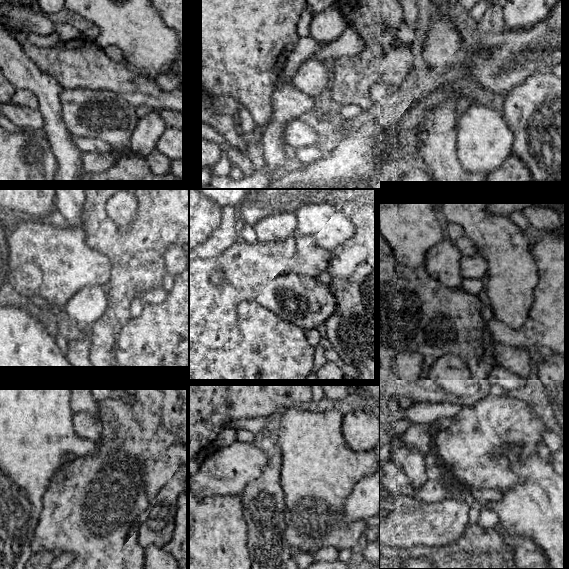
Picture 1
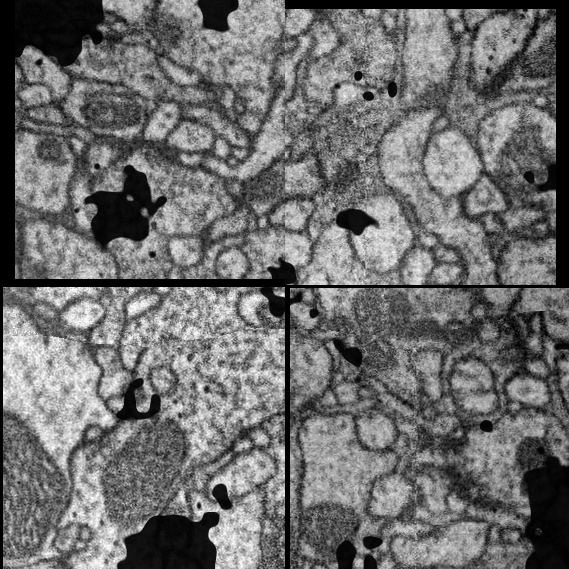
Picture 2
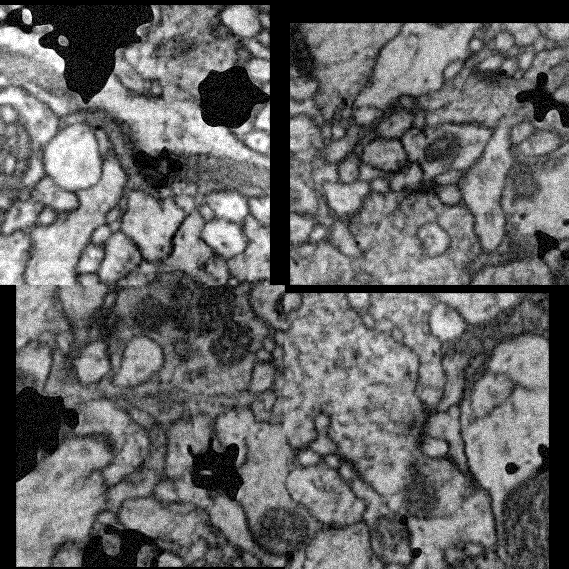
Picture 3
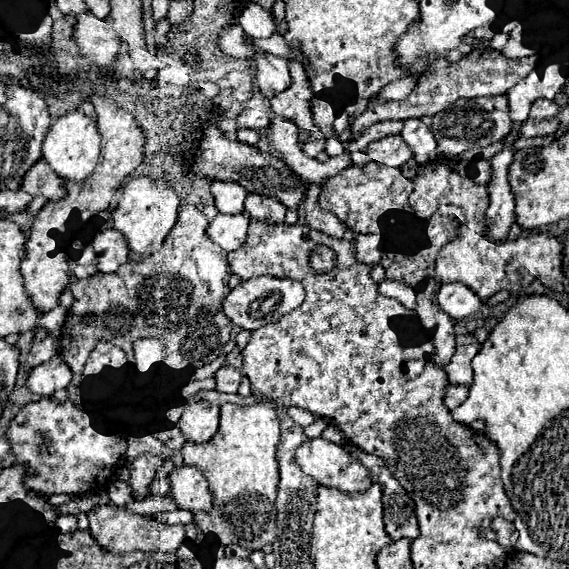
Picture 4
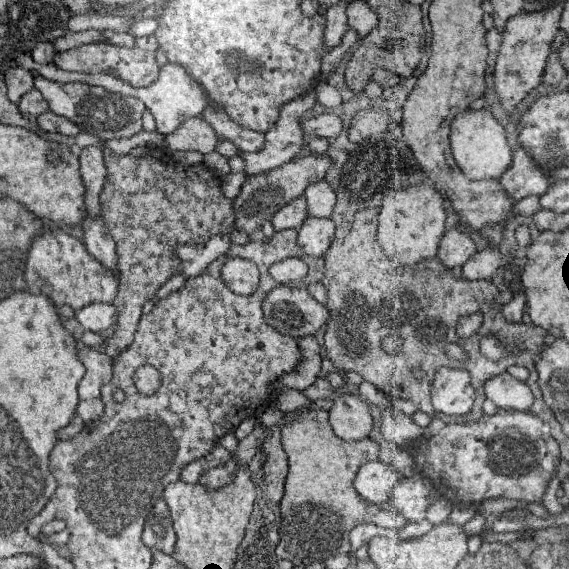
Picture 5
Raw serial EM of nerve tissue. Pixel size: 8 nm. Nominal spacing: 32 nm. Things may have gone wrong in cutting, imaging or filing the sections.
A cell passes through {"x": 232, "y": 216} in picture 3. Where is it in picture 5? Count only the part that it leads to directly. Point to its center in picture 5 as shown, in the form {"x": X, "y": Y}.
{"x": 321, "y": 200}

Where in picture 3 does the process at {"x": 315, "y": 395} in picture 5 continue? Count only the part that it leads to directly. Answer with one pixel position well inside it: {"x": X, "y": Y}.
{"x": 262, "y": 374}

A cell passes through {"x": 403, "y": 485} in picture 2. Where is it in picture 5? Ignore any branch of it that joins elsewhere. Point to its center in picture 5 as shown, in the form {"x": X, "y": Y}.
{"x": 376, "y": 480}

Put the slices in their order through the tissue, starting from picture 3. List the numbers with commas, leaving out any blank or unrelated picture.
3, 1, 4, 2, 5

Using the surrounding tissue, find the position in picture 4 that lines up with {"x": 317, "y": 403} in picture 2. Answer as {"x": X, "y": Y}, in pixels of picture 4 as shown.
{"x": 258, "y": 392}

